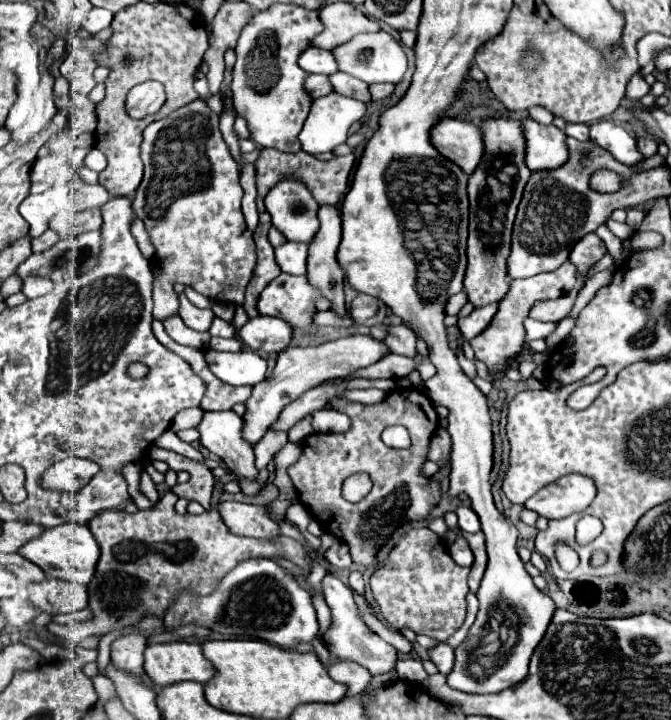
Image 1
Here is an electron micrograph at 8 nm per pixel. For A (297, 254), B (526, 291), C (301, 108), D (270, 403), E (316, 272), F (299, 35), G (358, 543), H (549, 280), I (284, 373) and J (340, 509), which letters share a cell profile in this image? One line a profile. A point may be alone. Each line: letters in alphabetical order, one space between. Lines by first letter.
A
B H
C F
D I
E
G J

